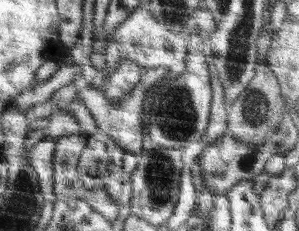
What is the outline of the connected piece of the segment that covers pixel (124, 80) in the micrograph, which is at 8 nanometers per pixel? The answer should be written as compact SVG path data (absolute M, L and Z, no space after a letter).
M122 60L118 64L118 68L108 74L108 78L106 78L106 82L101 86L101 89L110 99L110 103L118 101L122 95L134 90L142 75L144 75L144 68L141 68L138 62Z

